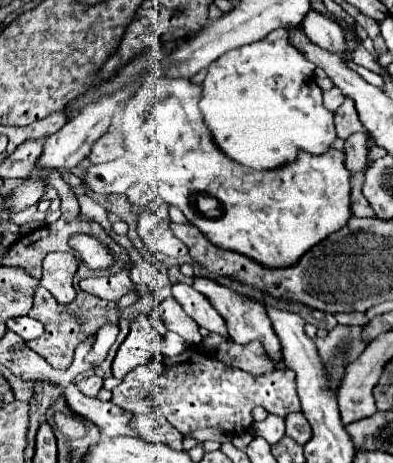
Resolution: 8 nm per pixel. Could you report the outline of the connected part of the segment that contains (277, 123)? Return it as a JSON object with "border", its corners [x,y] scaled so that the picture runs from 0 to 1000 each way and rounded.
{"border":[[[700,63],[654,93],[567,114],[552,132],[542,132],[542,140],[532,140],[517,175],[517,210],[506,231],[547,309],[603,352],[659,369],[700,365],[746,348],[761,322],[786,330],[827,330],[827,322],[837,322],[858,296],[847,244],[822,231],[817,192],[796,171],[802,140],[756,114],[756,106],[746,106],[725,80],[725,63]]]}

